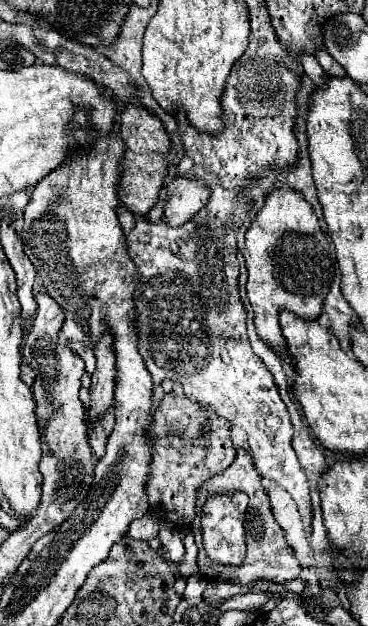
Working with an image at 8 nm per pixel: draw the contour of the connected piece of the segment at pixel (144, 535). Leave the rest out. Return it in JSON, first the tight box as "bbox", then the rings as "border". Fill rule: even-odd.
{"bbox":[129,514,159,540],"border":[[[149,514],[141,520],[131,522],[129,526],[129,536],[135,540],[151,540],[159,534],[159,522],[153,520]]]}

